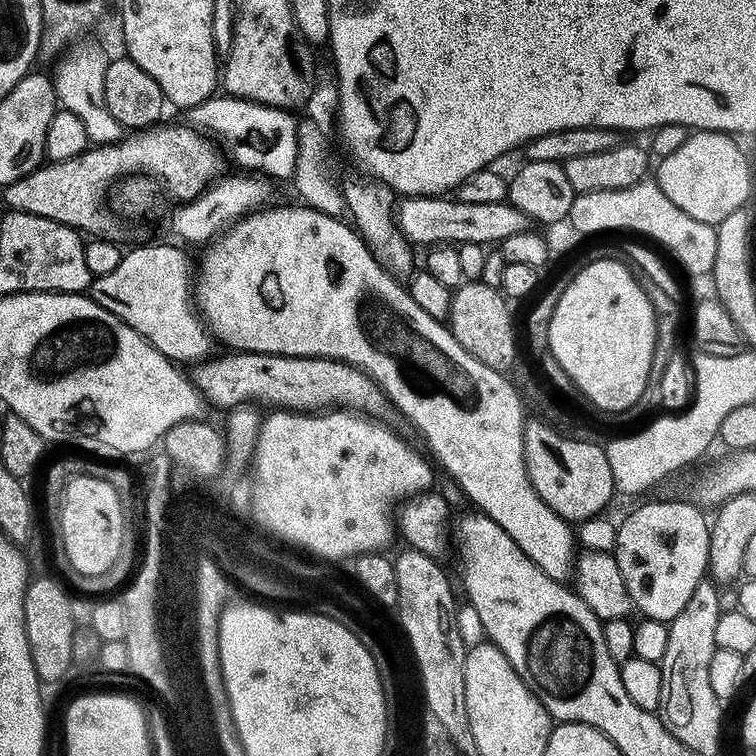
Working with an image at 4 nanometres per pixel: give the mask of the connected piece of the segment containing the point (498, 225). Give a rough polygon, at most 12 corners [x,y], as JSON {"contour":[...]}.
{"contour":[[410,196],[398,204],[413,245],[499,245],[529,231],[507,202]]}

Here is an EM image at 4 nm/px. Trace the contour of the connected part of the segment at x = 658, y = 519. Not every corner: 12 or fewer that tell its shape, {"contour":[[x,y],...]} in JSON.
{"contour":[[656,500],[616,529],[641,617],[671,622],[706,579],[710,524]]}

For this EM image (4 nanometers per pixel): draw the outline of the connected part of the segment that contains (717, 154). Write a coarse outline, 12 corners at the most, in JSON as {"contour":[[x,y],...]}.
{"contour":[[693,131],[654,179],[690,218],[741,211],[752,168],[726,132]]}

